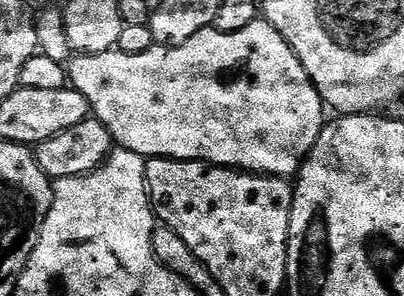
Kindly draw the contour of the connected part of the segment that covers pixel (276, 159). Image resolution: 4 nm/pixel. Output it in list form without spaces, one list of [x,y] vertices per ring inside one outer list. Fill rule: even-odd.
[[[262,17],[254,19],[252,25],[244,25],[244,29],[239,31],[220,31],[213,25],[208,26],[179,47],[156,45],[150,51],[135,55],[117,49],[95,55],[75,54],[68,63],[68,83],[80,93],[84,93],[84,97],[88,97],[93,118],[100,120],[106,126],[108,133],[121,150],[151,159],[196,159],[199,163],[211,163],[214,167],[232,167],[235,171],[255,175],[294,177],[302,170],[302,162],[309,157],[324,126],[324,118],[322,119],[324,104],[320,93],[314,88],[314,83],[308,77],[304,65],[300,65],[288,41],[284,41],[284,37],[276,33],[274,26]]]

